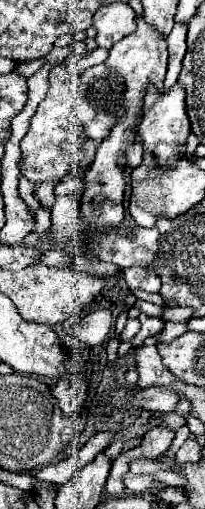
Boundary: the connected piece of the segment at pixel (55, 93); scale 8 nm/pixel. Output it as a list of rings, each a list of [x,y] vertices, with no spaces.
[[[64,62],[50,70],[48,94],[40,102],[36,114],[32,116],[30,132],[22,140],[22,168],[20,168],[22,176],[26,176],[30,182],[60,178],[62,183],[58,183],[54,189],[56,197],[83,194],[84,182],[81,176],[94,161],[97,149],[97,142],[92,138],[87,136],[83,142],[80,140],[80,134],[84,132],[83,126],[71,116],[75,103],[80,100],[80,92],[78,92],[80,76],[82,74],[77,75],[77,84],[72,83],[70,75],[68,78],[68,66]]]

